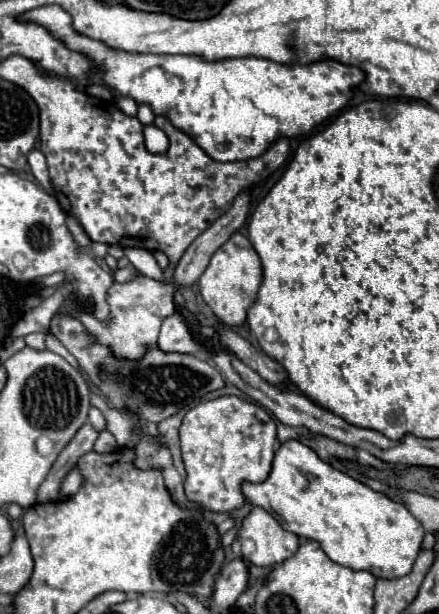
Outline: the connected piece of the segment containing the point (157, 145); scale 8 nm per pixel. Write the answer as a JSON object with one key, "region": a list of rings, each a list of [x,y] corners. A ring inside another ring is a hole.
{"region":[[[144,127],[144,141],[146,141],[146,149],[150,153],[160,155],[160,153],[168,151],[168,137],[158,127]]]}

